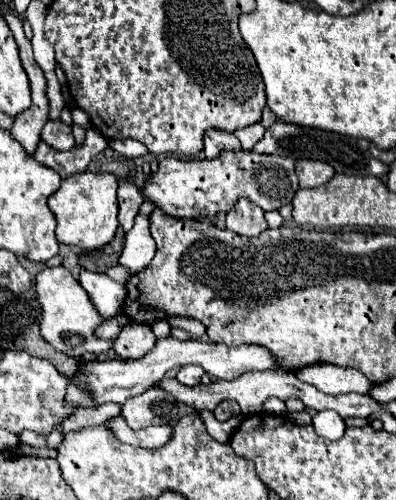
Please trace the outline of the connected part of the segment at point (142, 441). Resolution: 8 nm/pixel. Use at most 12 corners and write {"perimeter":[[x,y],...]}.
{"perimeter":[[122,417],[108,427],[122,443],[142,449],[164,447],[172,439],[170,425],[132,431]]}

